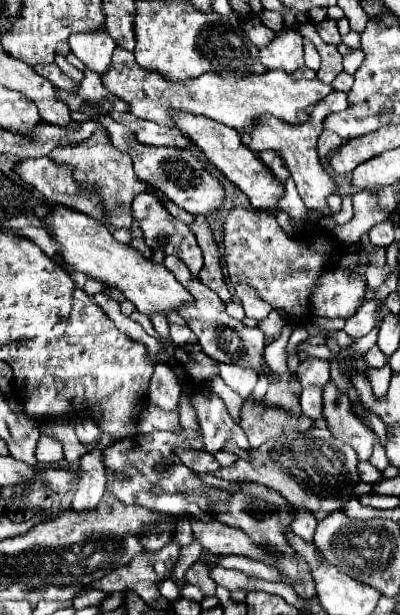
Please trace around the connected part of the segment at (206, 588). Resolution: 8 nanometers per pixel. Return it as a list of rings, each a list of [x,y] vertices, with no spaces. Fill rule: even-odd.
[[[196,562],[186,573],[187,583],[198,586],[204,596],[214,596],[216,594],[216,582],[210,578],[212,568],[214,568],[214,564]]]

